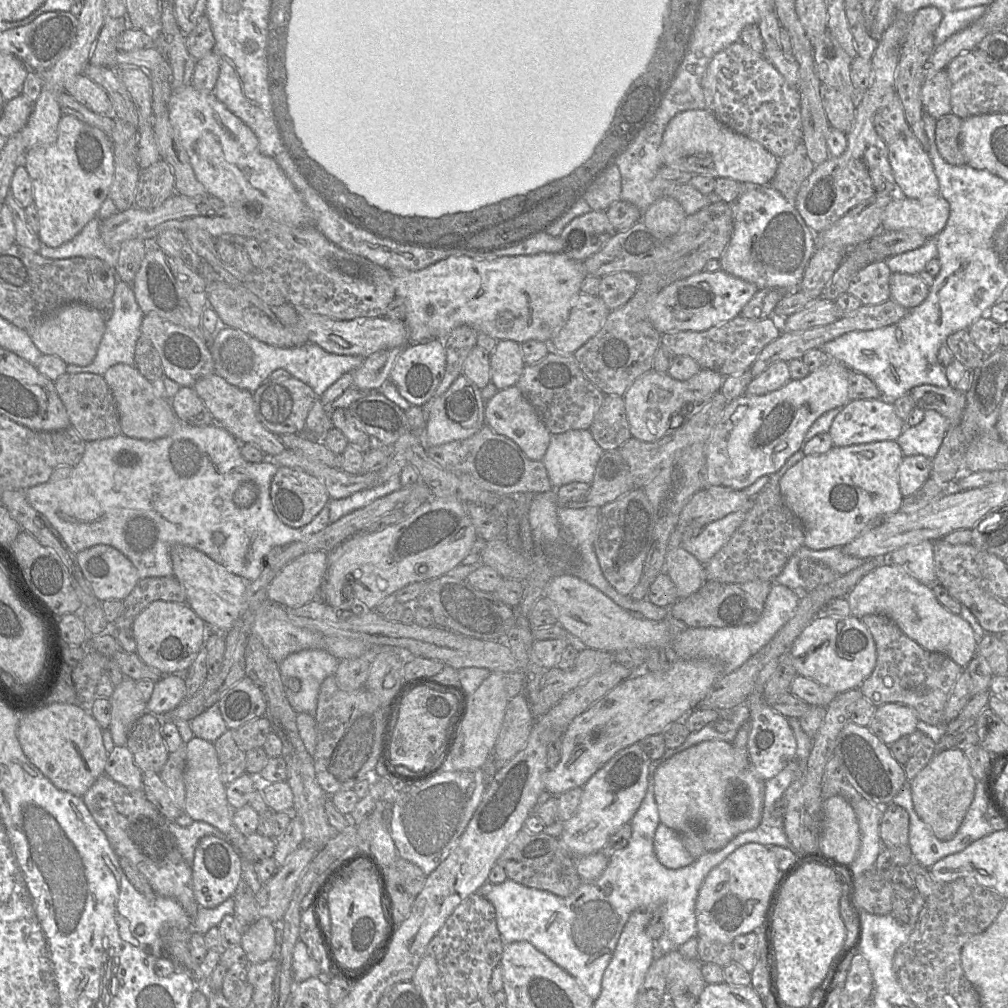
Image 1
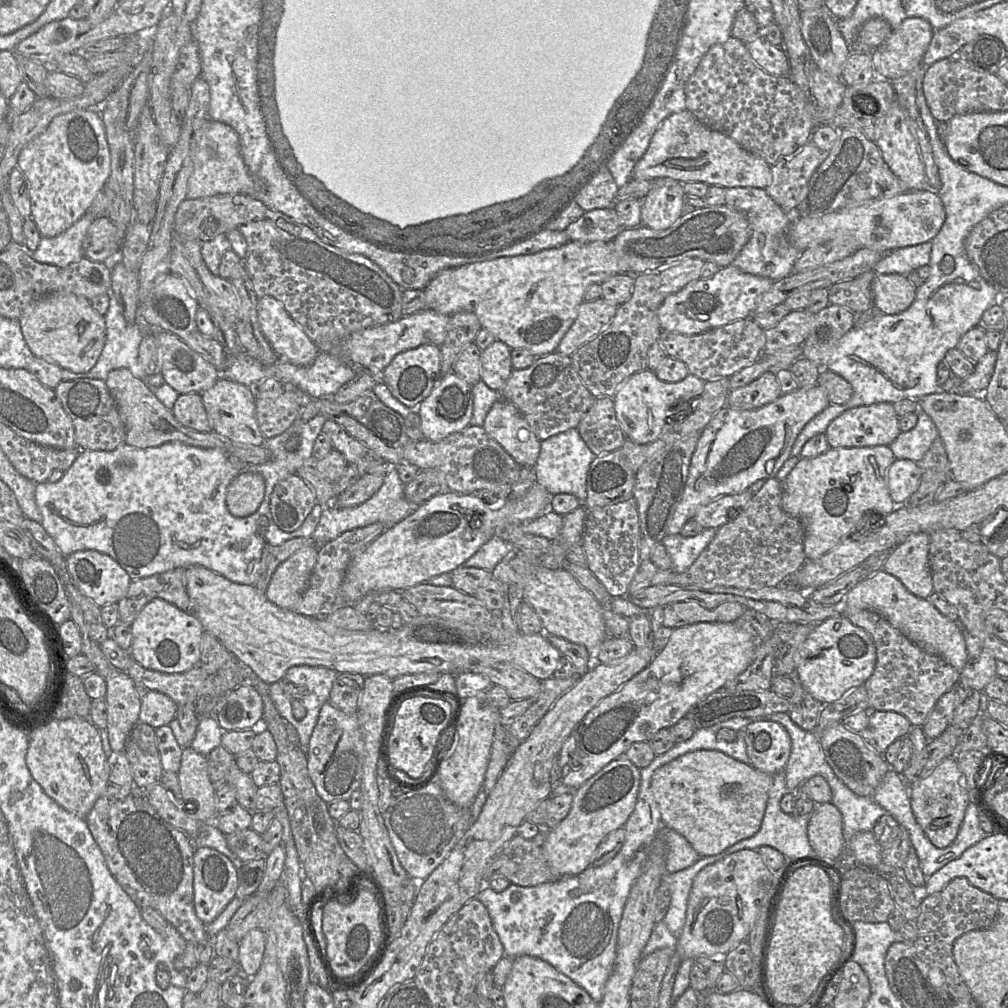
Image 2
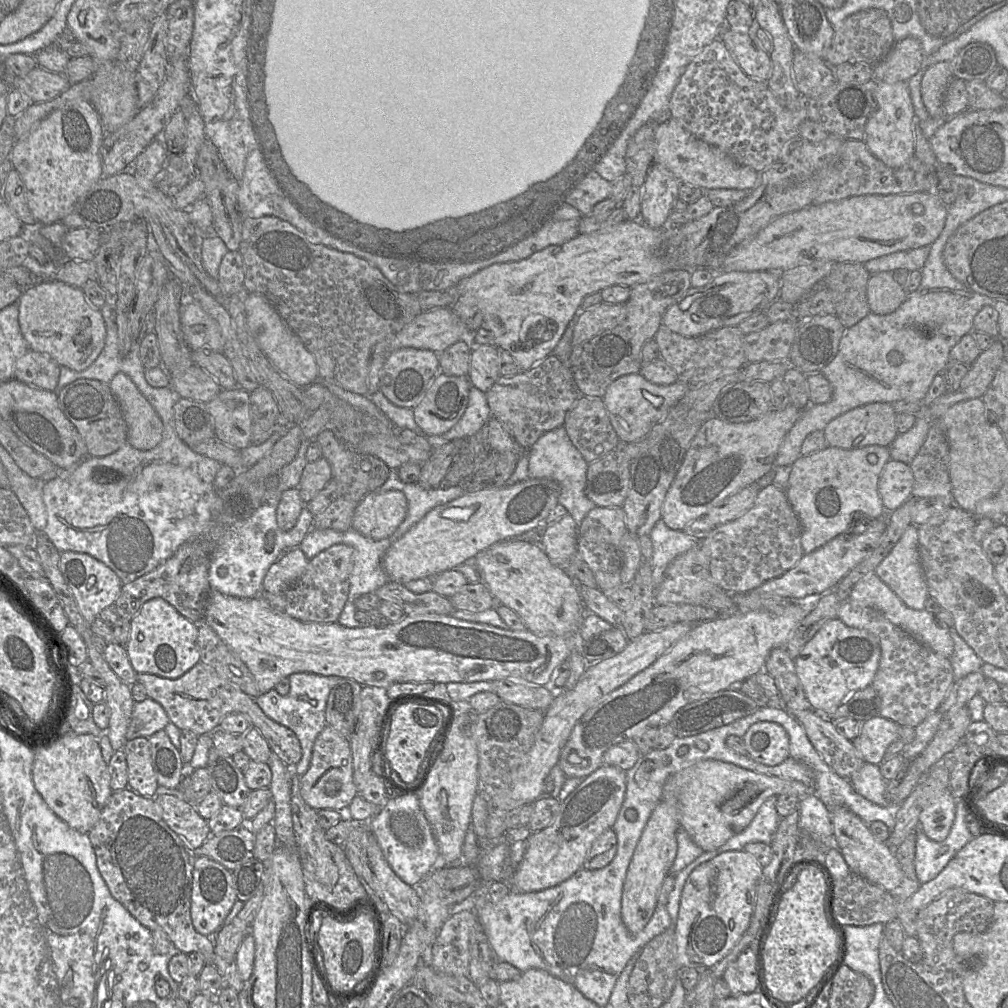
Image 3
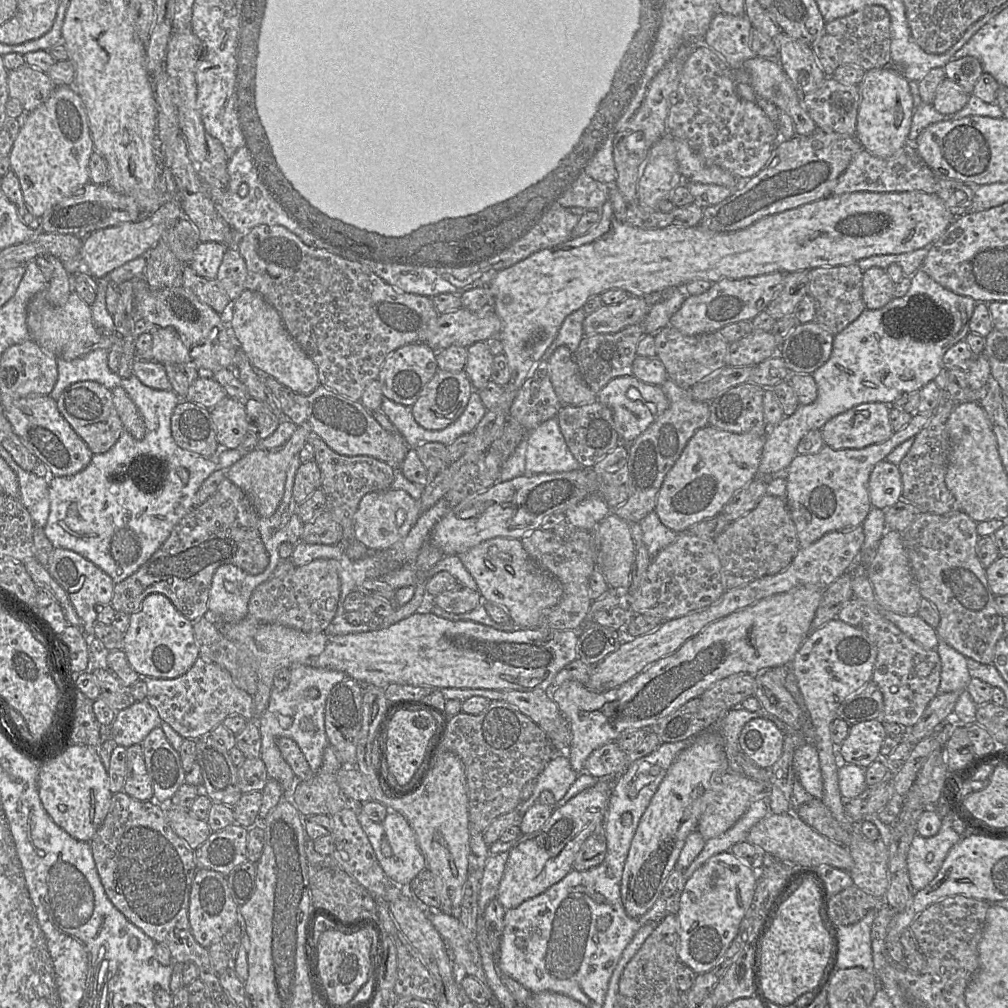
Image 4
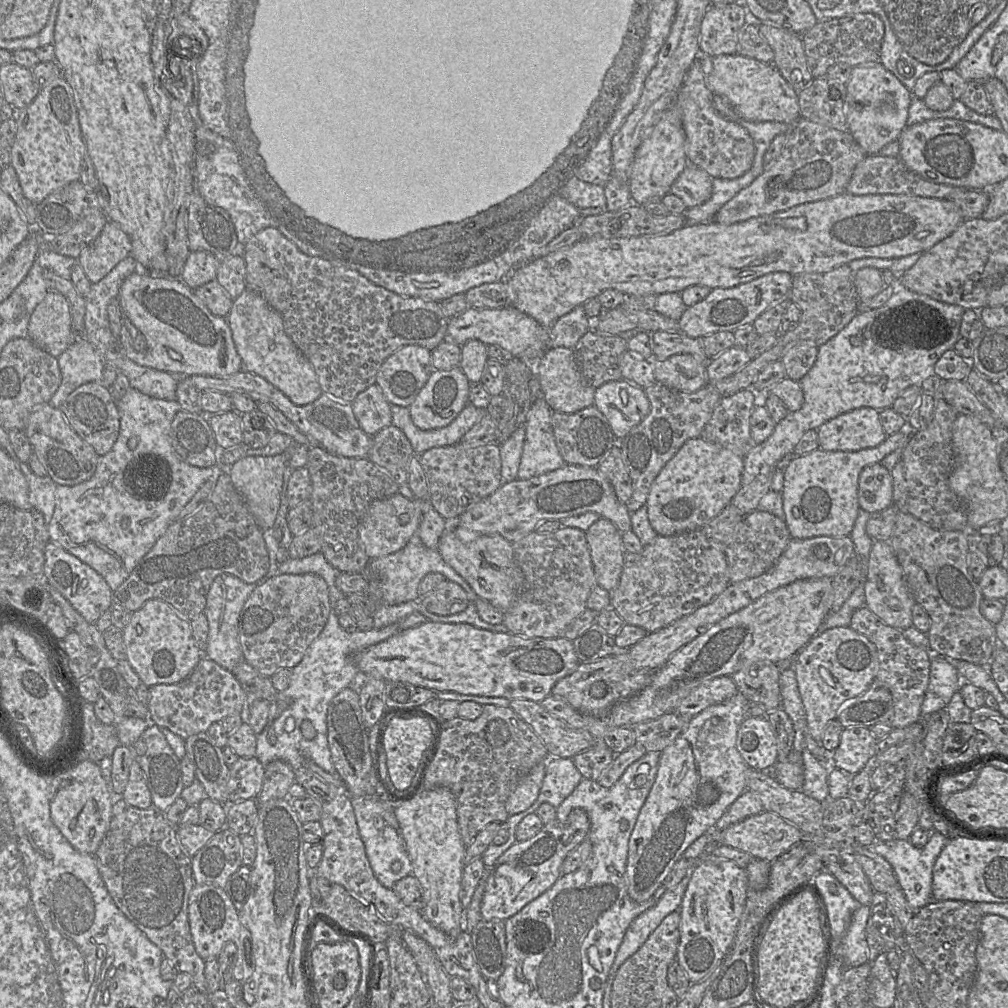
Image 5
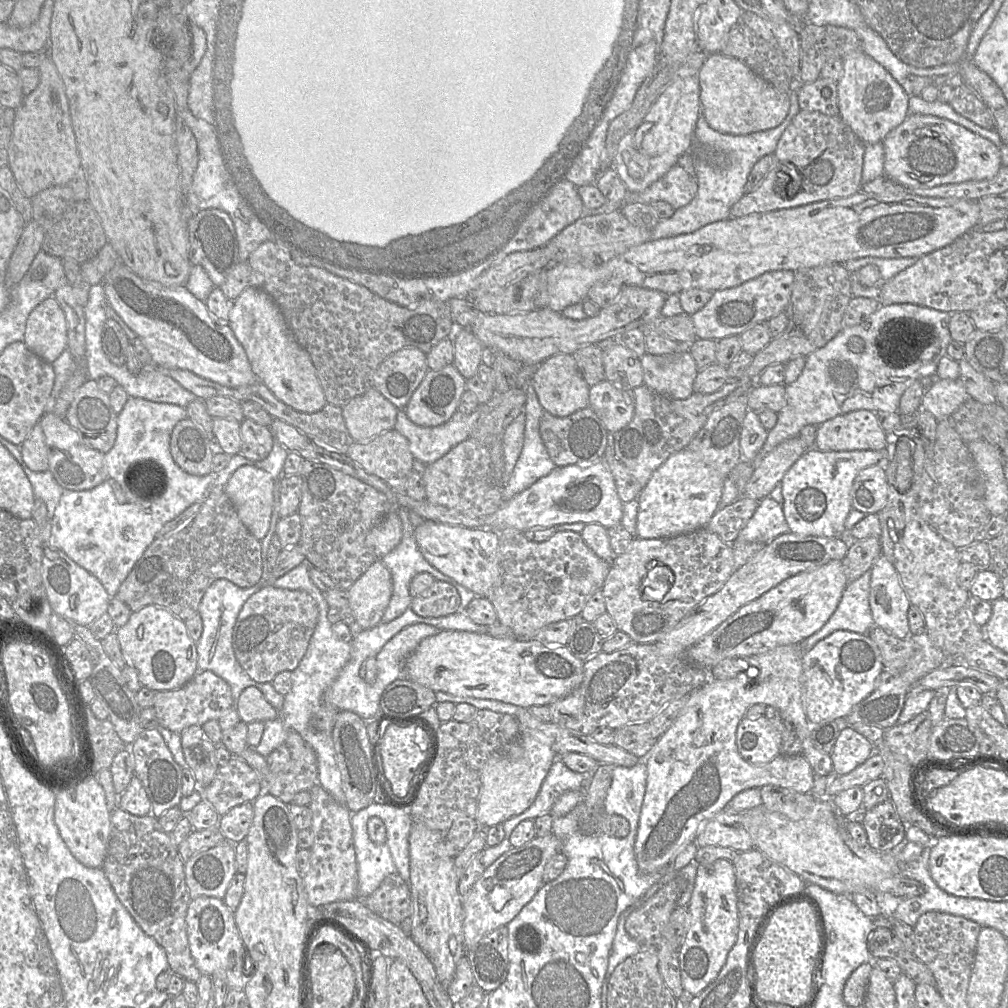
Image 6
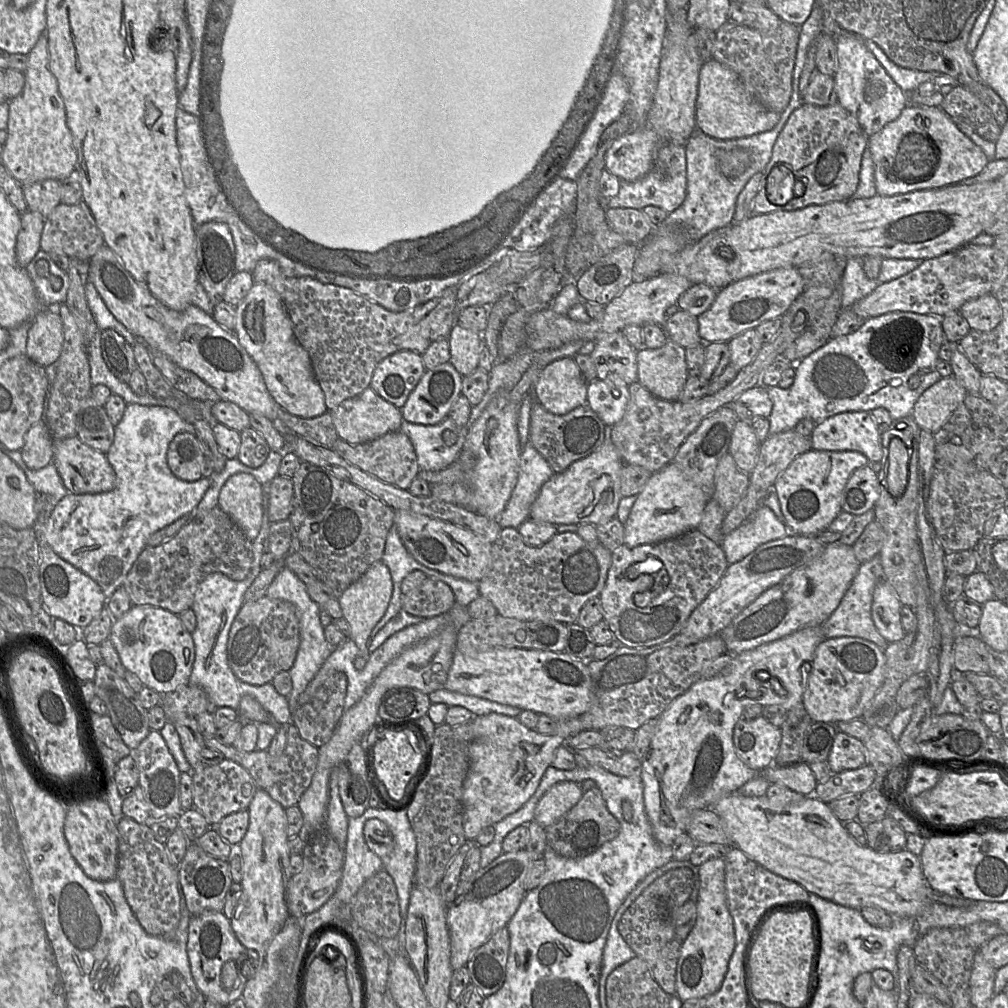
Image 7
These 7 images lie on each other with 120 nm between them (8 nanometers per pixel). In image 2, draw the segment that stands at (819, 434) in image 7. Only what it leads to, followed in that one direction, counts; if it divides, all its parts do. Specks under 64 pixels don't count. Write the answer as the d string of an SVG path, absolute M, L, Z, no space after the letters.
M878 402L849 408L834 418L825 435L831 448L890 445L900 433L899 417L890 402Z

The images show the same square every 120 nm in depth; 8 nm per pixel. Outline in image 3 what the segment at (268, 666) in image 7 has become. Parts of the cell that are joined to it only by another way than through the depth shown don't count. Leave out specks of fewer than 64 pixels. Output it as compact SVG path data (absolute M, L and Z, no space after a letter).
M336 544L318 553L311 559L298 580L280 593L261 590L259 597L272 609L305 622L336 622L347 601L350 575L353 569L353 548Z

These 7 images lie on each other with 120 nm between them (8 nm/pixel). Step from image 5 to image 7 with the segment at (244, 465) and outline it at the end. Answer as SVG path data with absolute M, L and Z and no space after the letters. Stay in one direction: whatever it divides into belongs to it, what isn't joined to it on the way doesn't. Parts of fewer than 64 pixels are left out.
M239 472L223 485L218 506L253 541L259 534L263 517L264 486L251 474Z

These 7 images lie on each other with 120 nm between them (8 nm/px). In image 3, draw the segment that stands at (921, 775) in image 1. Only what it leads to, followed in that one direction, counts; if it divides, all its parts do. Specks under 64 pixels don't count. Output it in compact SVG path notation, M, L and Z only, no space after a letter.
M948 788L937 793L922 809L918 817L919 827L932 841L944 841L953 825L956 800Z

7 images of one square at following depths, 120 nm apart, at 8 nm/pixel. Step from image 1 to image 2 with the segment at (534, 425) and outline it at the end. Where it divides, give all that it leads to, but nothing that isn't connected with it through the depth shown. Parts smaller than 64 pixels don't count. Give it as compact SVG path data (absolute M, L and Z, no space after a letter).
M502 398L495 402L483 428L522 467L535 466L541 442L512 403Z

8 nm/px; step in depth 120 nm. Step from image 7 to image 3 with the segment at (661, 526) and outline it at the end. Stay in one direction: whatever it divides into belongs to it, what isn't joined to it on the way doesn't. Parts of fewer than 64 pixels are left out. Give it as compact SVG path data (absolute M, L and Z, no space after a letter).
M790 404L782 410L772 409L758 419L741 423L710 416L691 441L667 491L662 506L666 525L671 529L684 530L691 521L704 516L723 499L774 469L778 449L802 410Z

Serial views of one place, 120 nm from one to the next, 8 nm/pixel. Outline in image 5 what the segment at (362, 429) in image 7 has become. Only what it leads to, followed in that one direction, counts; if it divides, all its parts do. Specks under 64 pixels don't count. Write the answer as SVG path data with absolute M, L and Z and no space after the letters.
M376 384L357 395L351 406L359 426L370 436L392 425L391 404Z

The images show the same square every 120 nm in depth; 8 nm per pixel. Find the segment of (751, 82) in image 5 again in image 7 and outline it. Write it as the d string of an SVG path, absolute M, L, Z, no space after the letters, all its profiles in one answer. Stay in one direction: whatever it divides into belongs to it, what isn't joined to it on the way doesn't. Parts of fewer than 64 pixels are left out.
M713 58L701 64L698 78L695 120L697 129L706 135L717 139L742 138L768 131L779 121L781 113L766 109L736 72Z

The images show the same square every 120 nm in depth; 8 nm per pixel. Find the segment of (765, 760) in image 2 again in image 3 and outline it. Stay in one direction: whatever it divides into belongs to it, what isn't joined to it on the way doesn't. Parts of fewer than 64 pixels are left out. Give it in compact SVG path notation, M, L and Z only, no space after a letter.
M756 722L742 738L747 755L760 764L776 766L789 757L789 737L778 723Z

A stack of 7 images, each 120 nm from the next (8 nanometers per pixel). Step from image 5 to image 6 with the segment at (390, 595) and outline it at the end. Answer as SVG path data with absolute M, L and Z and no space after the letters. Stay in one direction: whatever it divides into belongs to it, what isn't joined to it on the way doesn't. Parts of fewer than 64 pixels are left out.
M396 508L399 512L402 527L403 527L403 536L400 543L394 548L391 552L383 556L380 560L385 564L385 566L389 569L391 576L392 576L392 595L390 602L385 609L384 615L380 621L380 623L387 623L395 618L399 617L401 614L405 612L411 605L413 597L410 594L410 582L411 580L421 572L427 572L431 574L435 580L437 581L444 581L451 585L453 585L460 596L460 609L466 609L468 604L476 597L475 594L465 588L463 585L459 584L453 578L444 575L435 567L433 567L422 555L417 545L415 536L414 536L414 525L410 521L411 514L415 514L410 512L406 508Z

